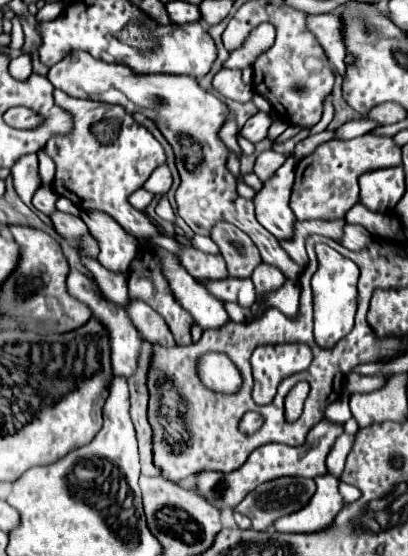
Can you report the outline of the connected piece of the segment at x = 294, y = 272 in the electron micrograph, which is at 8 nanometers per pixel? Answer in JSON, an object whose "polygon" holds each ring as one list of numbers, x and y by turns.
{"polygon":[[72,50,68,58,62,58,48,70,46,78,54,88,66,92,68,96,120,104,130,114,140,112,150,118,174,150,176,168,180,172,180,186,176,188,176,214,192,228,192,232,208,236,216,222,226,220,252,238,252,242,260,250,264,264,280,268,282,274,290,280,298,280,302,266,298,266,286,254,286,250,278,246,280,242,258,224,258,220,254,218,254,202,238,196,236,178,226,168,228,148,220,138,216,142,216,136,230,114,228,106,212,92,204,90,196,82,196,78,168,74,138,76,128,66,96,60,82,50]]}

